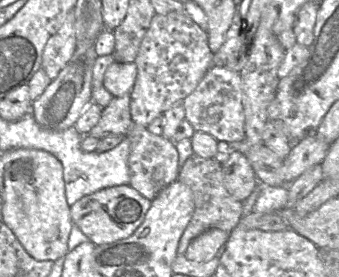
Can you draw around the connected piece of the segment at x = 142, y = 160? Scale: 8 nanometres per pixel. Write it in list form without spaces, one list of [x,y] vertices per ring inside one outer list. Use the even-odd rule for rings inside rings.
[[[132,125],[125,136],[130,142],[128,157],[129,185],[142,196],[152,201],[158,193],[178,179],[178,151],[173,140],[151,133],[147,127]]]

